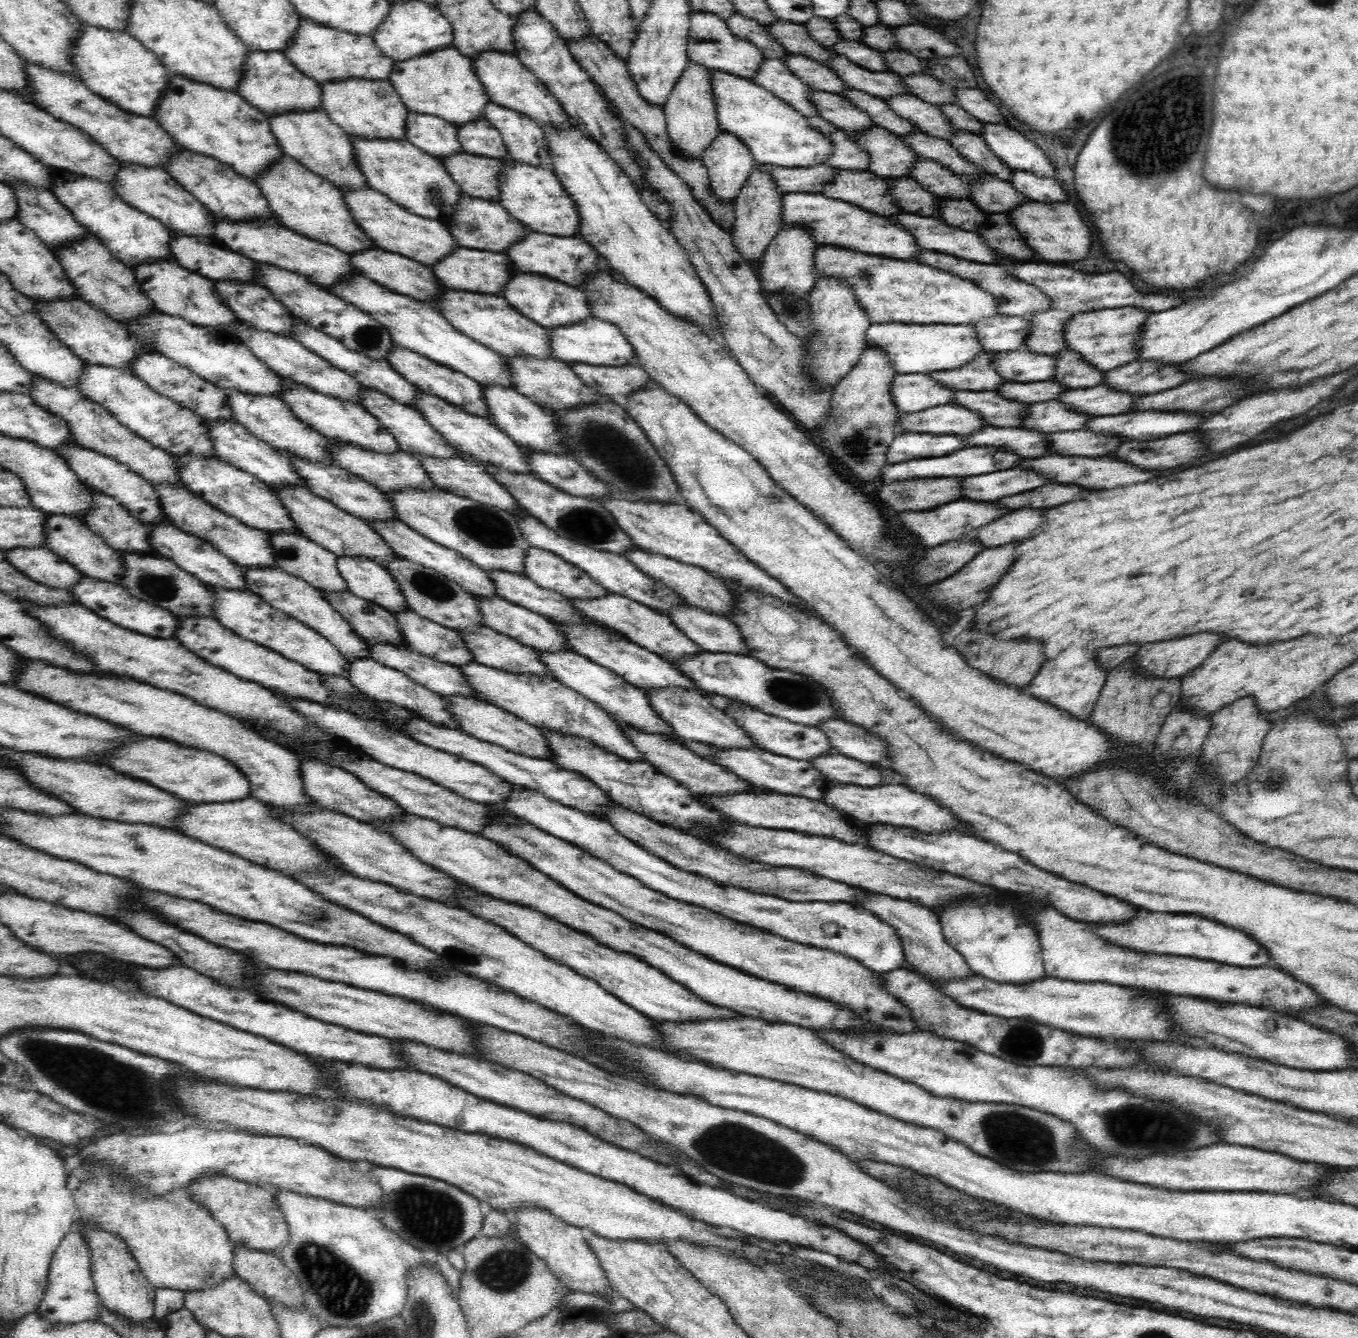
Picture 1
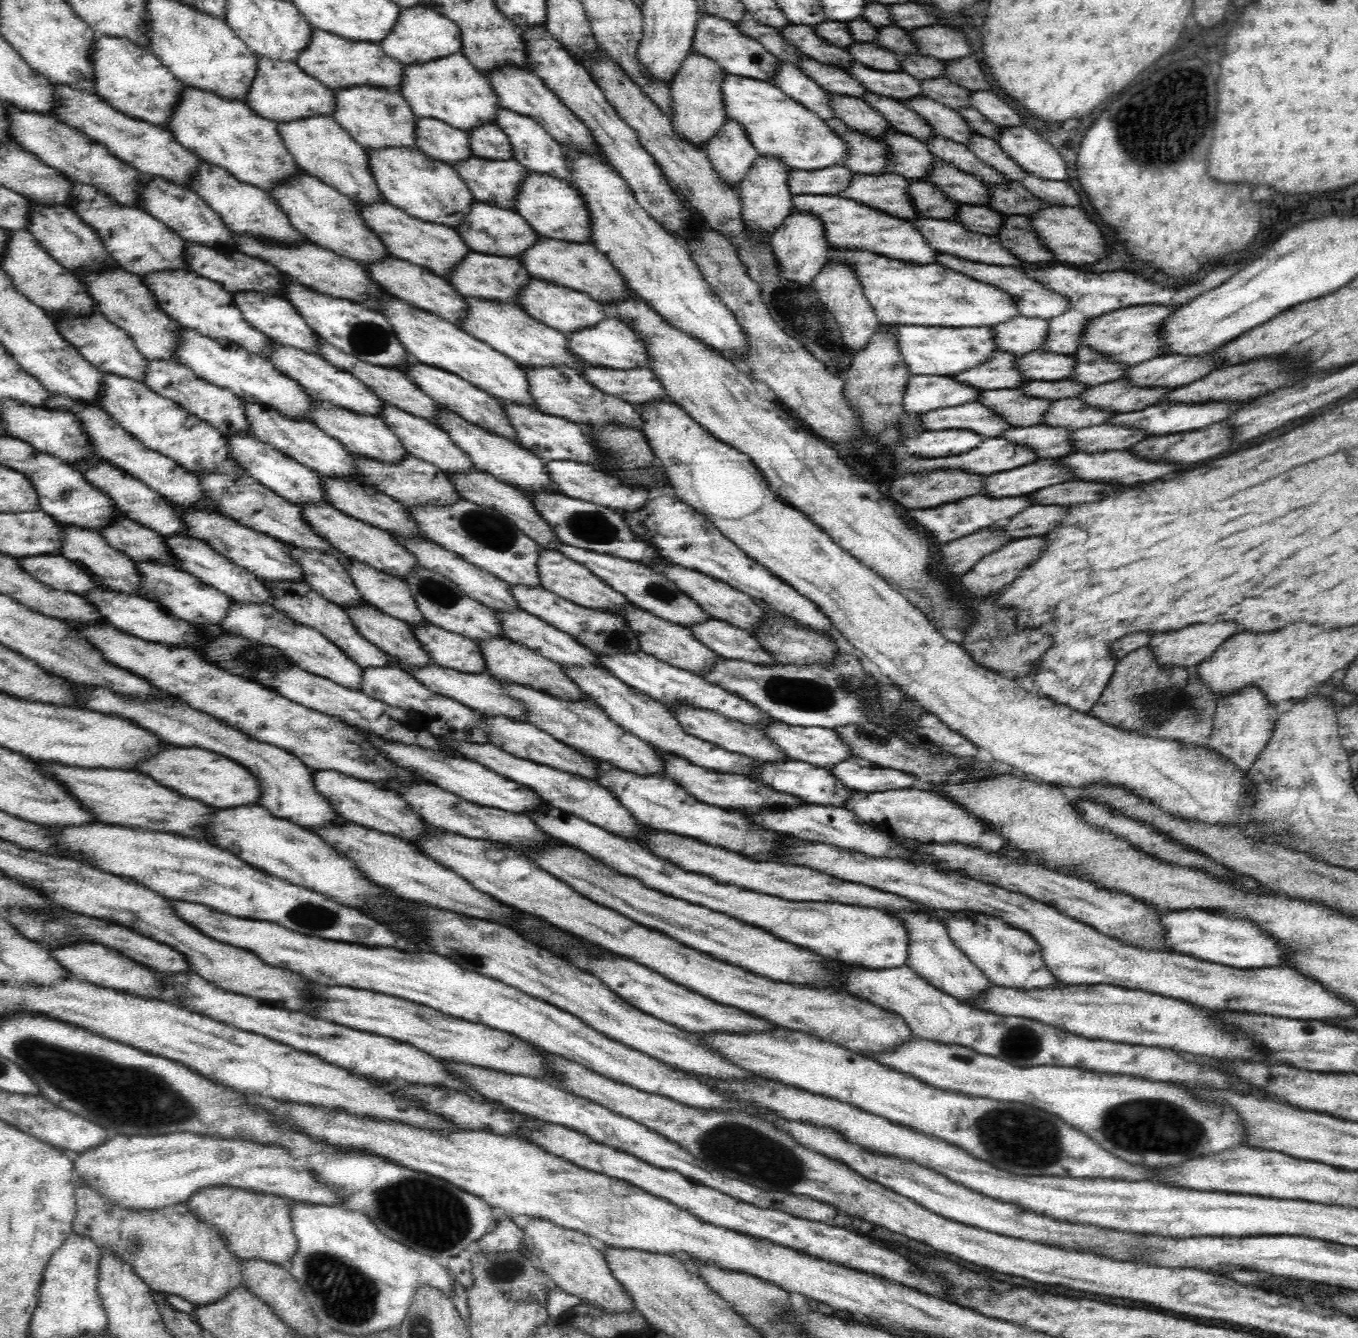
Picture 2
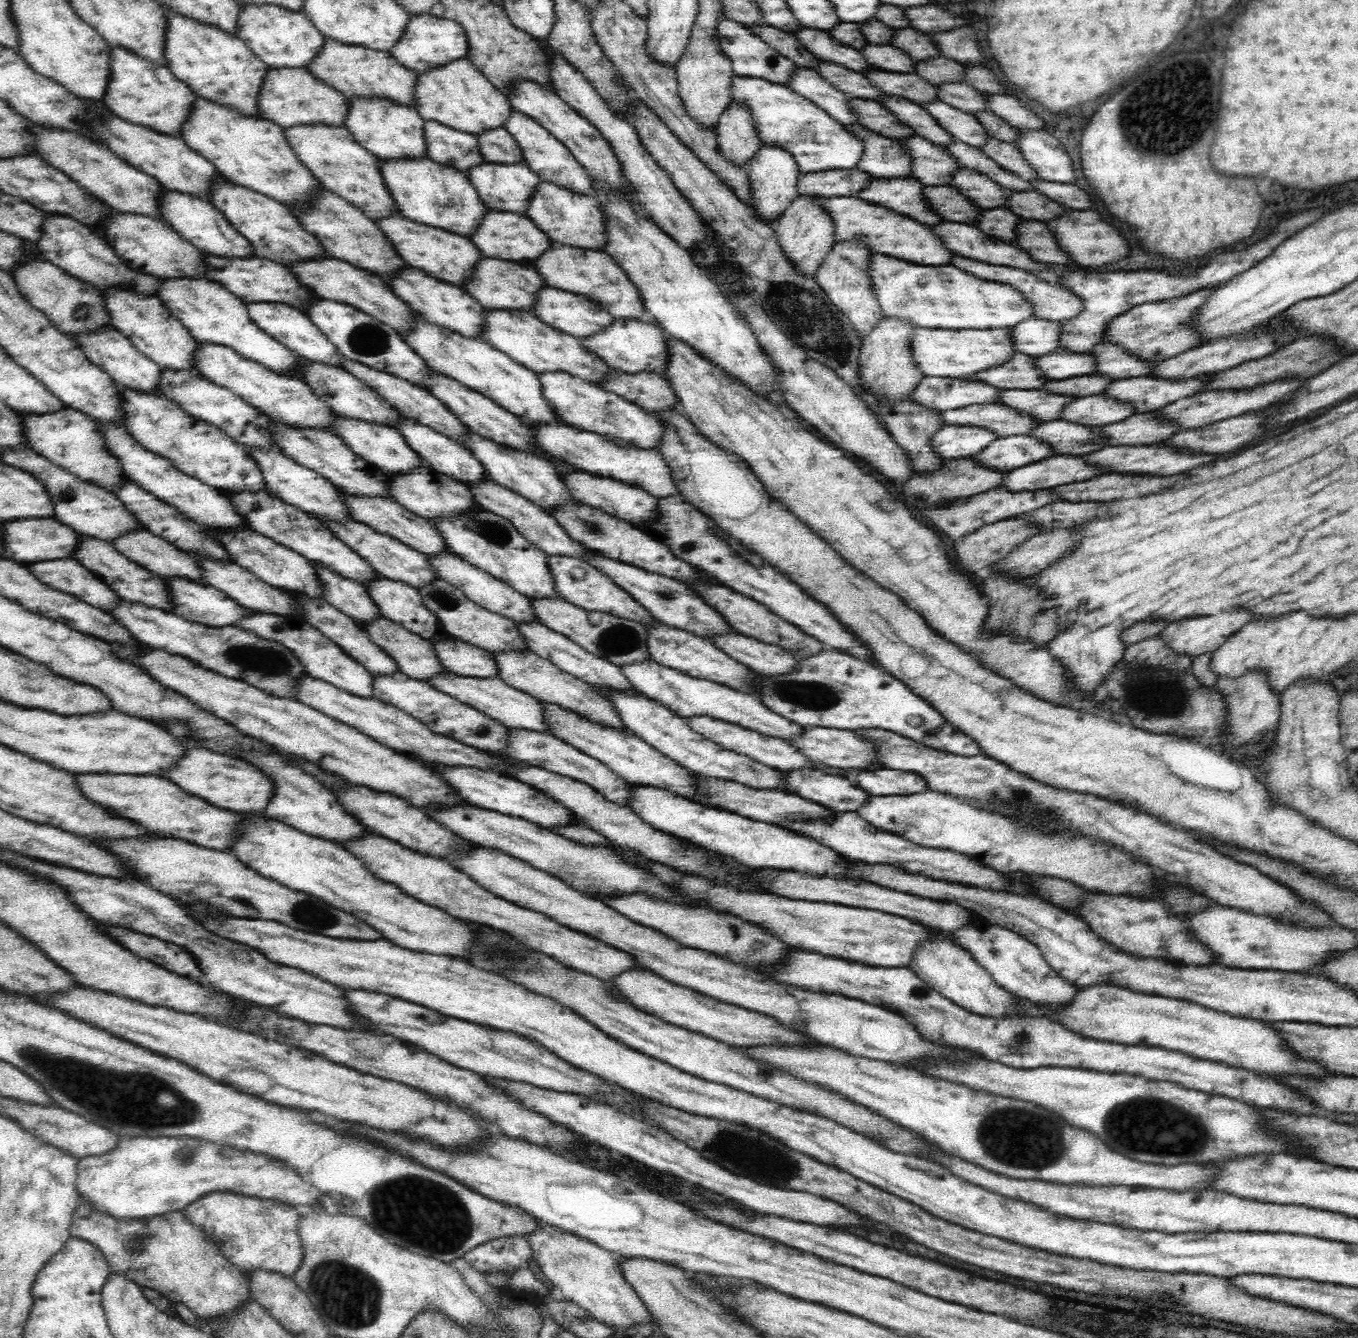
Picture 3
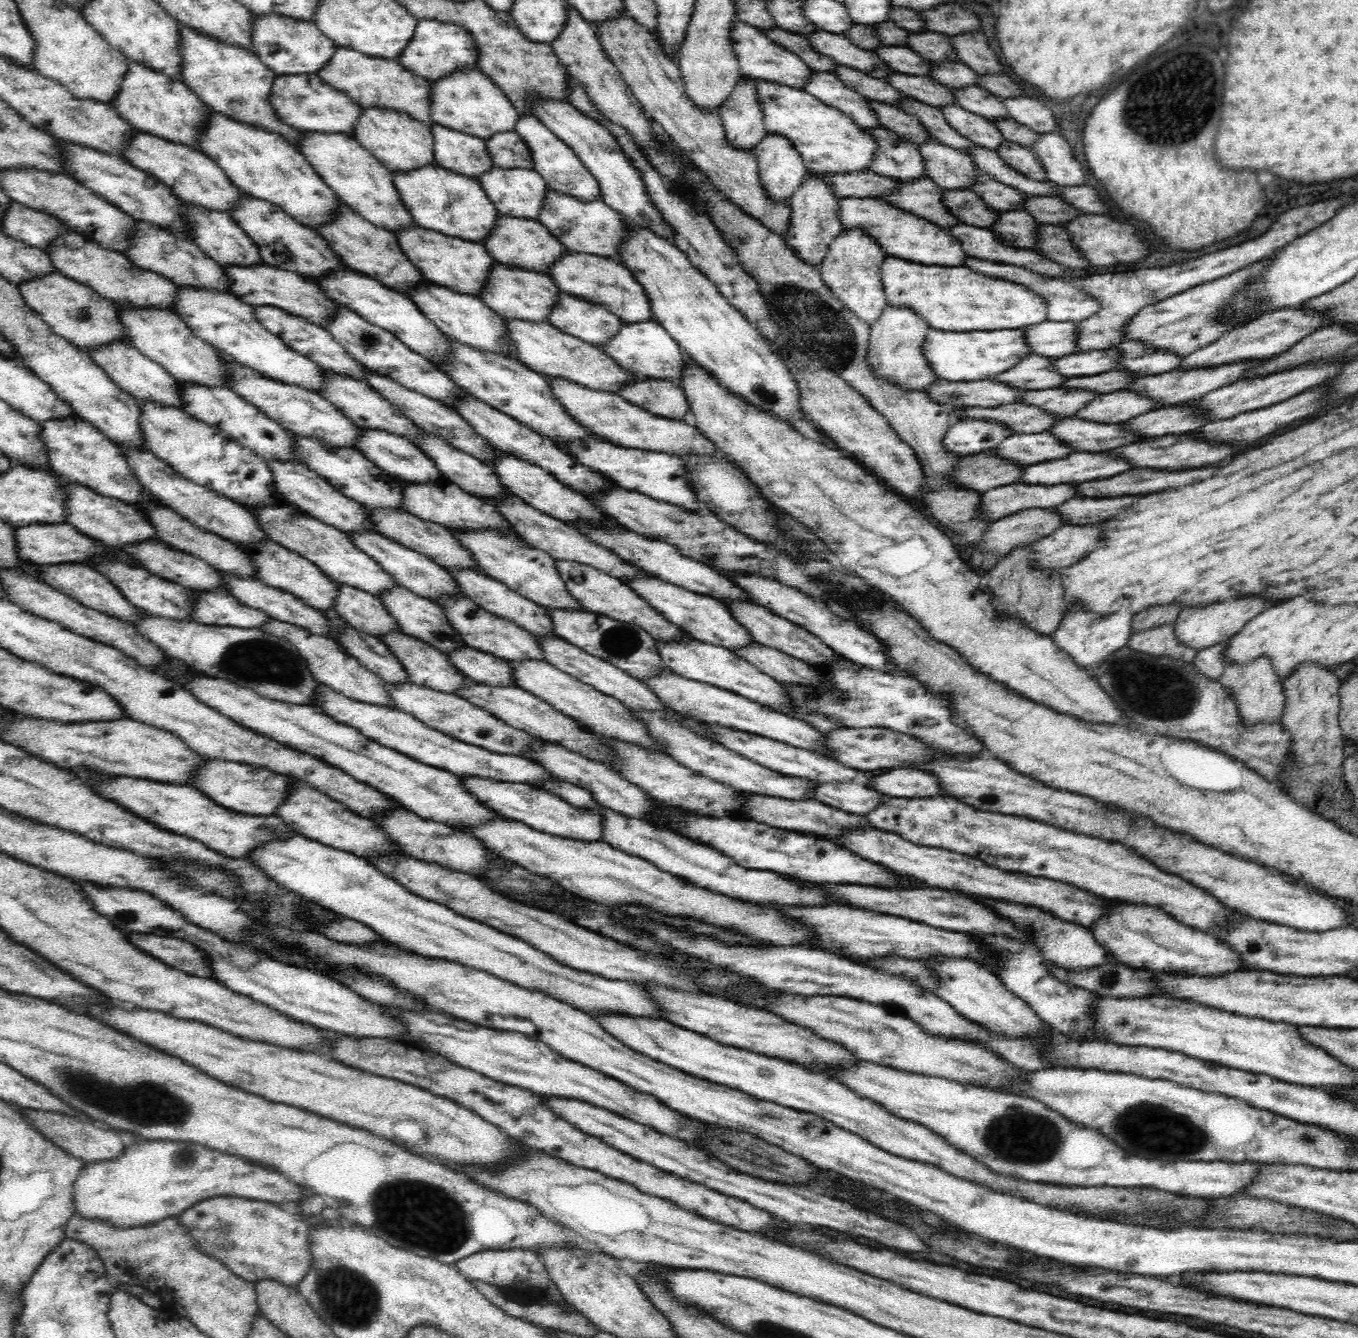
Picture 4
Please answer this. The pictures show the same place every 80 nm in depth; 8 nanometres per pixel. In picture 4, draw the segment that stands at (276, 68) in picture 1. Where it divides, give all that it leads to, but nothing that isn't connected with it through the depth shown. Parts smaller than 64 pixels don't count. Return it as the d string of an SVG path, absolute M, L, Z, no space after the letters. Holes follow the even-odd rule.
M317 74L278 75L273 80L269 102L277 118L310 133L346 133L354 136L358 116L363 111L347 94L326 84Z

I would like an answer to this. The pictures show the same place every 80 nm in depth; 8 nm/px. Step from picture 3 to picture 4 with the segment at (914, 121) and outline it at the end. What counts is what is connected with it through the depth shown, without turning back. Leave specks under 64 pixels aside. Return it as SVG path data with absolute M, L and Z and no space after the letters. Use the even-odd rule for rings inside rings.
M908 98L904 99L898 107L917 116L921 125L926 128L928 134L937 143L964 152L968 152L969 149L980 148L975 143L972 143L969 138L960 136L960 134L948 124L940 106L930 106L916 99Z

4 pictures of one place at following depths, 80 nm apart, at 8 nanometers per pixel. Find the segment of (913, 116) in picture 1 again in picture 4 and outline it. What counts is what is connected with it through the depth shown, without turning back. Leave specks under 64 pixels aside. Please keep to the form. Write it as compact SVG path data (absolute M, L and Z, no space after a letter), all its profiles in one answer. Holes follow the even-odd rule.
M958 105L940 107L948 124L950 124L960 136L969 138L969 140L978 145L978 147L998 150L998 148L1004 144L1004 141L1006 141L993 121L971 111L969 112Z

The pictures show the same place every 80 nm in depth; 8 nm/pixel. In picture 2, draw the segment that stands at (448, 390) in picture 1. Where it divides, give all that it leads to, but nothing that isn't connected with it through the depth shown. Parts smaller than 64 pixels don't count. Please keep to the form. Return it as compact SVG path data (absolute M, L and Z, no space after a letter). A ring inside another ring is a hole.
M415 358L412 359L414 359L414 363L409 366L408 378L410 378L411 382L416 383L420 390L423 390L430 398L433 398L438 405L456 413L458 417L470 421L474 426L479 426L485 432L502 435L506 439L518 443L517 436L515 436L516 431L510 425L509 418L503 412L503 407L497 398L490 396L487 392L476 387L476 385L462 380L462 377L458 377L454 373L446 372L438 367L432 367L432 365L422 364Z

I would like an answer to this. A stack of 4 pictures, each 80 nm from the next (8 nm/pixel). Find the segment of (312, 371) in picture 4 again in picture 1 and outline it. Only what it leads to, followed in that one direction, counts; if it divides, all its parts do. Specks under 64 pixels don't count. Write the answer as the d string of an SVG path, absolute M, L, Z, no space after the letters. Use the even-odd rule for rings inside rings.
M176 260L144 261L132 267L139 288L146 293L147 299L154 303L155 309L169 313L173 317L182 317L195 325L210 329L212 332L231 334L231 325L239 318L234 311L220 299L215 284L198 273L182 268Z

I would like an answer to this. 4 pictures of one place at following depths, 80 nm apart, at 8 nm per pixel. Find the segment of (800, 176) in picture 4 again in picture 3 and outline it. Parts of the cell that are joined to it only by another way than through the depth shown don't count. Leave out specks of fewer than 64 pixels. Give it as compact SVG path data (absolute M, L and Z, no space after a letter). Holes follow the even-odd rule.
M766 145L757 150L748 164L750 168L748 183L751 187L752 211L755 212L755 219L766 225L773 225L799 194L800 168L789 152L781 147Z

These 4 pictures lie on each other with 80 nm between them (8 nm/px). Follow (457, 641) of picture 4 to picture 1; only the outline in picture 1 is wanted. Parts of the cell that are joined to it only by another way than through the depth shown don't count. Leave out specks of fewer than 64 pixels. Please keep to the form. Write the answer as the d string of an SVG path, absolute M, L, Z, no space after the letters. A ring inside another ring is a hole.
M361 556L337 557L339 574L346 580L349 591L357 597L374 601L389 613L408 609L398 583L384 566Z

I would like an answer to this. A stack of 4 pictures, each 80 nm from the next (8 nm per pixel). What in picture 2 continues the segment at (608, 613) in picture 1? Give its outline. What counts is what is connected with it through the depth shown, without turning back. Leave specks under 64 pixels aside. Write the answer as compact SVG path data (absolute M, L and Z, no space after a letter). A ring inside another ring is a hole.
M626 604L626 608L622 608L622 611L618 612L617 608L606 608L606 610L602 611L608 611L608 613L611 614L617 614L617 616L621 616L623 620L625 620L626 624L630 625L630 629L632 629L632 633L635 634L636 637L638 637L638 640L640 640L640 647L642 647L642 652L649 654L649 656L654 656L657 658L657 660L660 660L662 662L666 662L667 664L670 664L671 666L674 666L675 668L680 668L681 670L686 670L687 672L690 672L691 674L698 675L698 676L706 676L707 673L711 671L715 667L715 665L718 664L718 661L724 660L724 658L720 658L720 656L716 653L712 653L710 651L710 648L704 647L694 635L692 635L692 632L690 629L683 628L683 626L677 626L676 624L673 624L672 621L667 621L662 619L662 617L657 617L652 615L652 613L646 612L644 609L639 609L637 606L632 605L632 604Z

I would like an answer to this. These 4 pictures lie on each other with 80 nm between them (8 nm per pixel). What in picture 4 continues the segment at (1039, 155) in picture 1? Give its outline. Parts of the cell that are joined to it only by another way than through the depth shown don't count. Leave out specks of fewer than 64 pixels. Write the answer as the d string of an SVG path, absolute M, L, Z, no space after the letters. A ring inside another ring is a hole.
M1056 132L1041 134L1032 150L1046 168L1050 183L1062 188L1087 185L1086 171L1064 137Z

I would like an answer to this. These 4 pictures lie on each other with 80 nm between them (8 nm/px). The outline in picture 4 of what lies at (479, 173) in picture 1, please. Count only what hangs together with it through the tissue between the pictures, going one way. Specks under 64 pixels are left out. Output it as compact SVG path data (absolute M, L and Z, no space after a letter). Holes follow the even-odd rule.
M494 166L490 169L490 172L487 172L484 176L479 176L478 182L482 185L487 198L494 203L494 207L500 216L539 222L539 212L544 208L543 202L549 188L546 181L535 170L522 168L502 169Z

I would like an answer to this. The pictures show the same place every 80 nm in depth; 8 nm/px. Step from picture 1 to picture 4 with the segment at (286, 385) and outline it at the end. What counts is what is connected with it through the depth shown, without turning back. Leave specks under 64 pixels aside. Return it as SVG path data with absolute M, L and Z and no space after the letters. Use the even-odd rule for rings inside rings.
M363 429L356 450L360 451L376 467L381 468L402 483L435 483L444 479L443 474L435 467L435 463L406 437L395 436L390 432Z

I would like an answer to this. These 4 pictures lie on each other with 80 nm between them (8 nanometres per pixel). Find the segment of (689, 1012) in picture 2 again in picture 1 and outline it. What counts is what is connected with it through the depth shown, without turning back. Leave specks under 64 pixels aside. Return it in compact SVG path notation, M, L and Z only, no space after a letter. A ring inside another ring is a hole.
M455 882L455 888L452 890L455 891L456 908L505 928L523 943L535 948L536 951L542 951L548 959L565 964L579 975L595 980L606 992L617 996L624 1004L635 1008L636 1011L654 1021L706 1021L707 1018L742 1016L730 1008L715 1007L707 1003L682 984L674 982L662 971L650 966L646 961L641 961L630 953L616 952L598 943L593 937L576 932L553 918L547 917L544 913L535 912L522 905L509 904L509 901L498 900L486 893L476 892L462 882Z

